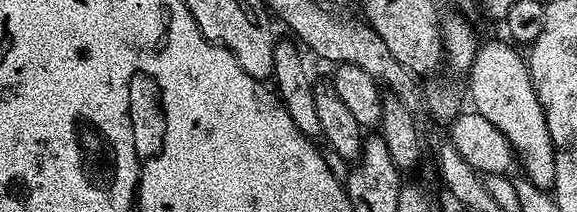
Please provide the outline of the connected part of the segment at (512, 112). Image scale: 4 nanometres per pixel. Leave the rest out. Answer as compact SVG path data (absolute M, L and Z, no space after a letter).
M489 42L478 54L476 51L472 55L467 71L469 94L473 97L472 109L487 116L487 120L507 136L519 159L519 166L525 169L522 170L524 177L538 189L548 191L555 180L555 156L545 113L539 104L539 96L533 90L526 59L517 55L516 45L505 42Z

